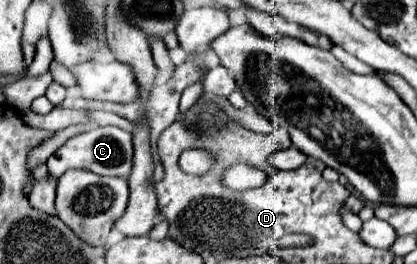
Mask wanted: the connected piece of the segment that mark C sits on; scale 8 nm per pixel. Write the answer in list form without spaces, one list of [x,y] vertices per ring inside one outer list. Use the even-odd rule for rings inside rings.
[[[96,127],[92,131],[70,137],[52,157],[48,157],[48,171],[60,177],[68,169],[86,169],[96,175],[112,175],[128,179],[132,171],[132,135],[120,127]]]

